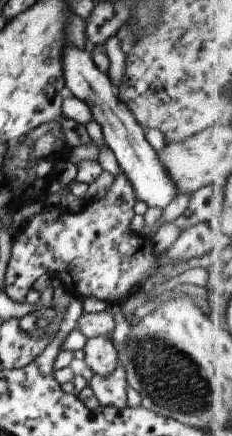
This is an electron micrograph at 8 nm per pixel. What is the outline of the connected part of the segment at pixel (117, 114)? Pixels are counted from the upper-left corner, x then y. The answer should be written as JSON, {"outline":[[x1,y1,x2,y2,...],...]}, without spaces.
{"outline":[[68,43,63,51,62,67,65,85,77,99,81,99,90,108,93,119,103,130,105,143,111,148,119,167,133,185,136,199,147,203,148,207,160,207,164,210,178,194,177,187,157,159,157,152,147,143,145,129,137,123,129,107,118,98,110,78,95,67,88,49,83,51,71,43]]}

